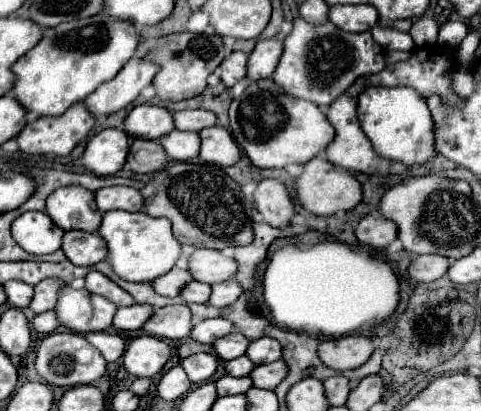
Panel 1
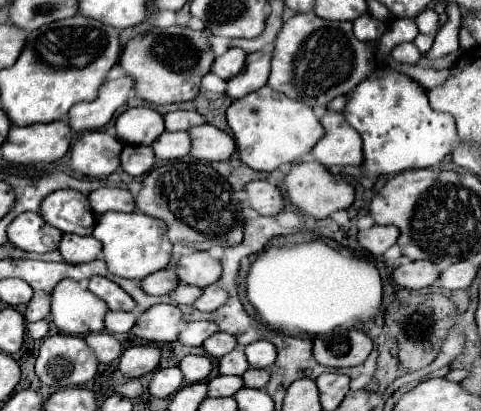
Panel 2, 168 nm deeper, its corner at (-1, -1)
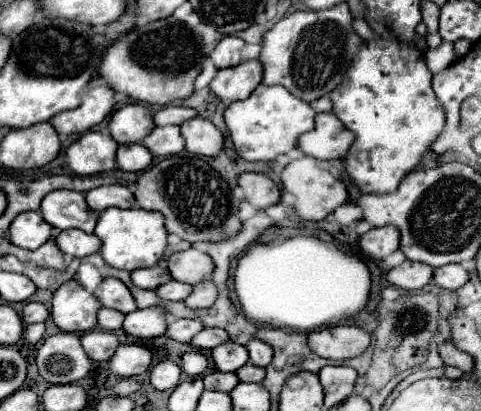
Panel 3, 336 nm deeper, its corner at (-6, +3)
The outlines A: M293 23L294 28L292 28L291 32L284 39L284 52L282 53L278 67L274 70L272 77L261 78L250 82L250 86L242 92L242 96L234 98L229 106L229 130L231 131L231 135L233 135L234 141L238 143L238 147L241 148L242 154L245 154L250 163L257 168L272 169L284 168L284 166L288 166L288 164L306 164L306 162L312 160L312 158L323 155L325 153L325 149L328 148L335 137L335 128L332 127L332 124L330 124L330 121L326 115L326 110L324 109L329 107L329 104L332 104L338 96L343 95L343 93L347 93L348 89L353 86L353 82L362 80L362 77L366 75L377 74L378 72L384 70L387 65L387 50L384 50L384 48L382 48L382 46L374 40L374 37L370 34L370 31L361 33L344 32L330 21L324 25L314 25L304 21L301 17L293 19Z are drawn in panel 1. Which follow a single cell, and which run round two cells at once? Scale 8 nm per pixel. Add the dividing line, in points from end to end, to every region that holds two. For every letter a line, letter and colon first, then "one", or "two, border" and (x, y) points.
A: two, border (271, 78), (287, 93), (301, 99), (313, 101), (318, 106), (324, 108)

